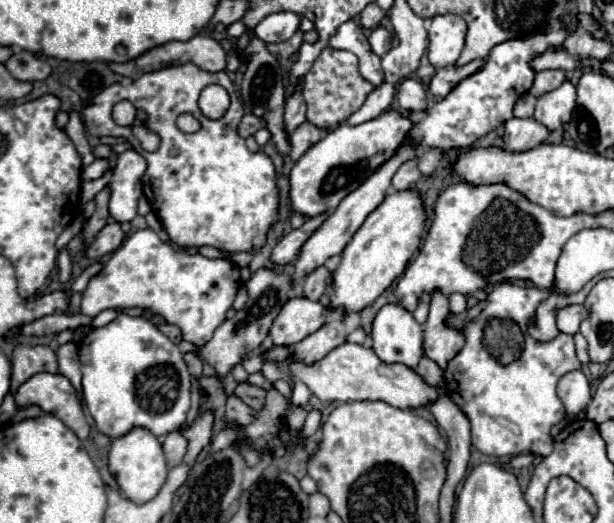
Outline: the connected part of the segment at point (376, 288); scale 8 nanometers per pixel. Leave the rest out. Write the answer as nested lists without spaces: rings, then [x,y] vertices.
[[[404,190],[392,196],[386,196],[384,202],[364,220],[364,224],[358,228],[358,232],[352,236],[352,240],[342,250],[342,258],[338,268],[332,272],[332,288],[334,294],[330,296],[330,310],[342,310],[342,312],[360,312],[366,306],[374,304],[376,298],[404,272],[408,260],[420,246],[420,236],[424,230],[426,212],[422,208],[420,196],[414,190]]]

